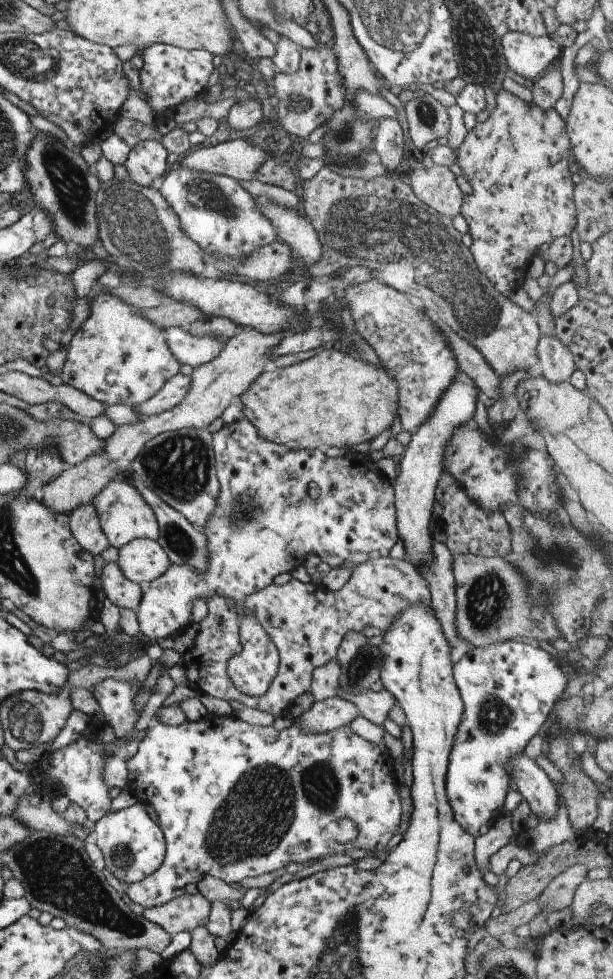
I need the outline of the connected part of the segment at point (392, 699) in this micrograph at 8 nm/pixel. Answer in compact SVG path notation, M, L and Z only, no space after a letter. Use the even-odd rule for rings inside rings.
M339 686L336 694L341 699L354 703L361 716L378 726L383 726L384 720L389 716L390 709L397 703L396 697L386 689L350 694L344 692L344 689Z

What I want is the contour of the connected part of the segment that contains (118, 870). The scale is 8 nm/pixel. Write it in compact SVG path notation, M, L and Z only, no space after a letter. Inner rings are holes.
M142 802L118 812L106 813L92 825L91 829L92 838L102 851L105 867L120 882L126 882L129 886L154 874L165 859L167 847L165 836L162 829L150 819Z

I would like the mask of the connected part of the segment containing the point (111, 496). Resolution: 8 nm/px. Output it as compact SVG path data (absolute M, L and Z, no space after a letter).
M112 480L95 498L100 526L112 547L121 549L134 539L159 539L160 529L156 515L145 498L132 485L122 480Z

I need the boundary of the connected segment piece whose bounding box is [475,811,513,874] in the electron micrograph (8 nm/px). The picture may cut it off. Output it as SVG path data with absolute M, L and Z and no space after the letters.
M503 811L487 834L475 840L475 859L482 874L490 871L488 866L490 866L492 854L496 854L500 848L509 844L512 836L511 813Z

